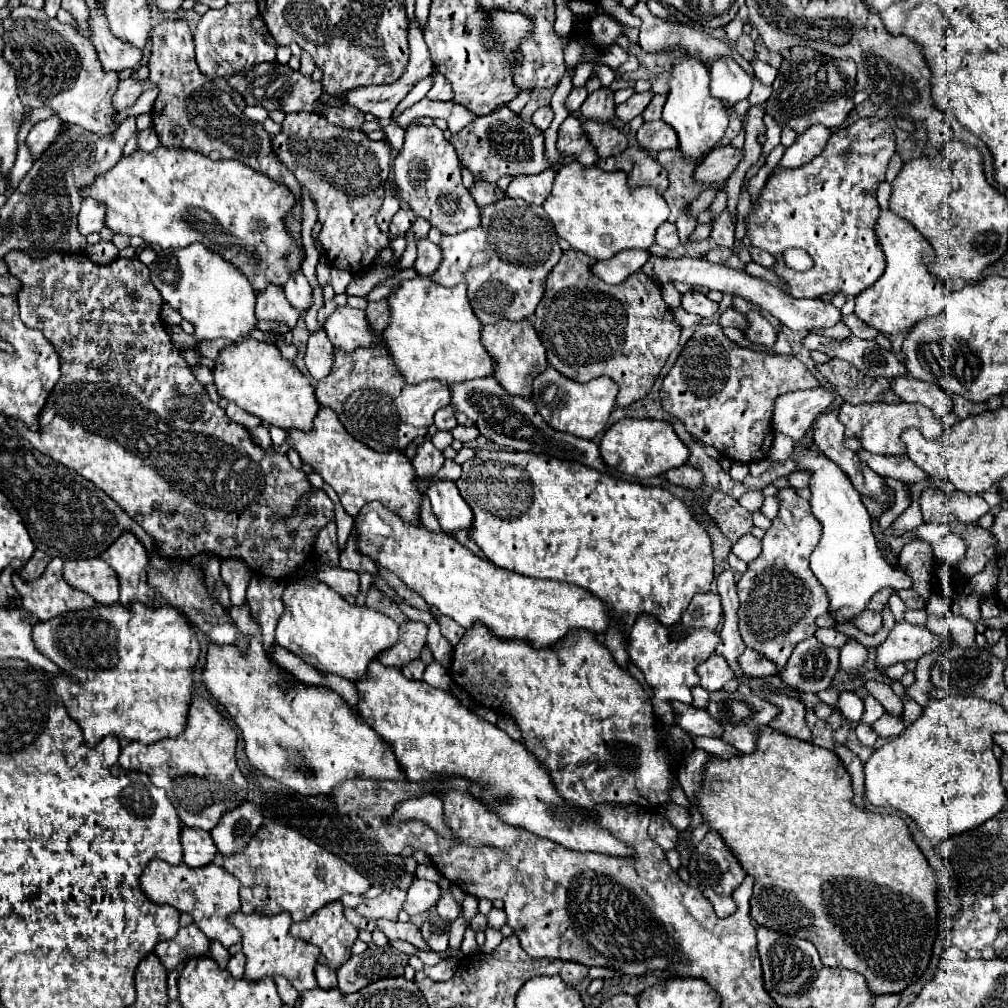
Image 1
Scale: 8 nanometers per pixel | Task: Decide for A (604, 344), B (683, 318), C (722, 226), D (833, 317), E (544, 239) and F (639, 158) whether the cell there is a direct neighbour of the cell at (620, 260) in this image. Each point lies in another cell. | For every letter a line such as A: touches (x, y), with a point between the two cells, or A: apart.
A: touches (606, 282)
B: apart
C: apart
D: touches (645, 262)
E: apart
F: apart

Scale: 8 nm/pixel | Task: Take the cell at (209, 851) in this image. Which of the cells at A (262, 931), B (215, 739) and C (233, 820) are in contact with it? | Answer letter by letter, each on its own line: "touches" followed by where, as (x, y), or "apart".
A: apart
B: touches (196, 827)
C: touches (214, 843)

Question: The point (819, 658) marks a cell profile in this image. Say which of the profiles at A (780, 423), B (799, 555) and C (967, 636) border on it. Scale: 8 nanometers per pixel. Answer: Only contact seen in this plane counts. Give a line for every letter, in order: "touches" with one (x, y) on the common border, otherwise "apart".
A: apart
B: touches (791, 652)
C: apart

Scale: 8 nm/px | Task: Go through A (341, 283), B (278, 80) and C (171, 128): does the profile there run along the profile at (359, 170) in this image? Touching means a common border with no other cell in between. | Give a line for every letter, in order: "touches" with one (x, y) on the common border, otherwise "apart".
A: touches (343, 270)
B: touches (303, 110)
C: touches (283, 163)

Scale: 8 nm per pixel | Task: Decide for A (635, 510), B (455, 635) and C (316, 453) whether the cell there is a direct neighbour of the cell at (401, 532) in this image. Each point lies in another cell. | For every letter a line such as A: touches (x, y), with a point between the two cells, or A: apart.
A: touches (553, 580)
B: touches (448, 617)
C: touches (402, 518)

